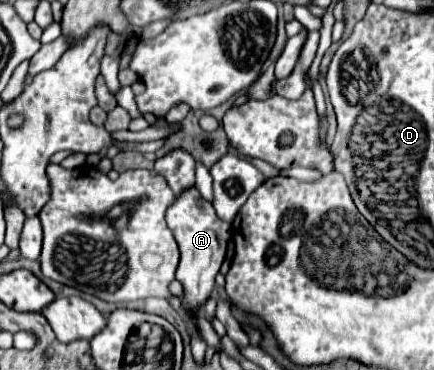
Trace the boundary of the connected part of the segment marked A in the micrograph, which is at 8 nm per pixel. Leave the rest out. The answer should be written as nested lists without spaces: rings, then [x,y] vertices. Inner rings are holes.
[[[189,188],[183,194],[177,196],[175,204],[167,210],[167,224],[175,234],[175,240],[181,250],[181,262],[177,268],[177,280],[183,284],[183,308],[185,308],[185,326],[189,330],[189,336],[199,334],[197,326],[193,322],[193,316],[197,310],[211,298],[215,288],[215,276],[219,274],[219,268],[225,260],[227,252],[227,240],[231,238],[231,224],[223,222],[217,214],[213,204],[205,202],[197,188]]]

